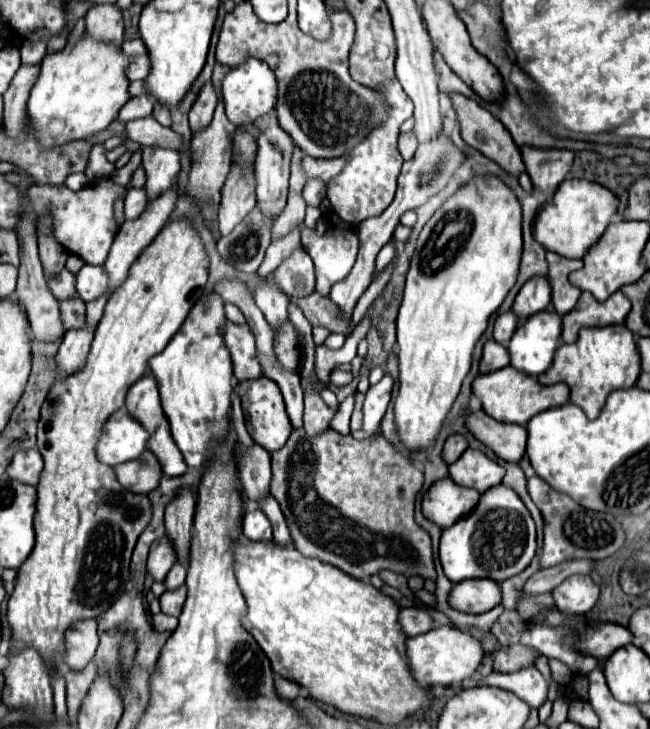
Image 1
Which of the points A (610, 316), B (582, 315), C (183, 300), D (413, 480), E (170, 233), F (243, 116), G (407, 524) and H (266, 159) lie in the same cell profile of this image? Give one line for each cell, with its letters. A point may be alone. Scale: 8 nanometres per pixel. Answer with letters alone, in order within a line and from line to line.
A B
C E
D G
F
H

